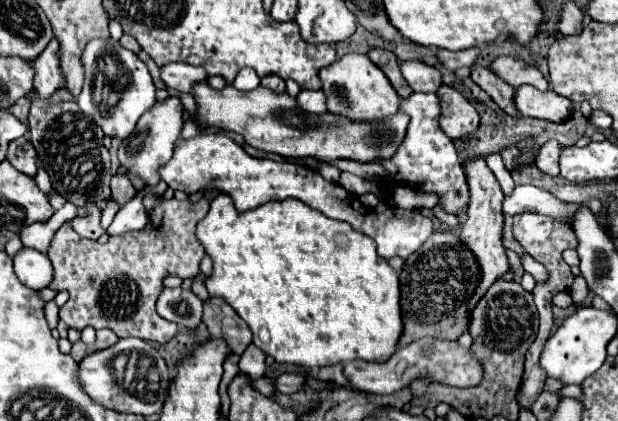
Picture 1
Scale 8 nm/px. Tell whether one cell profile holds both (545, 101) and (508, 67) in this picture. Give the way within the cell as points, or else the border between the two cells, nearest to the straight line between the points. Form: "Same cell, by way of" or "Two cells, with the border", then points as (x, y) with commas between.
Two cells, with the border (515, 89), (518, 88), (518, 86), (523, 85), (533, 86), (534, 88), (537, 88), (541, 91), (546, 91), (550, 88)

